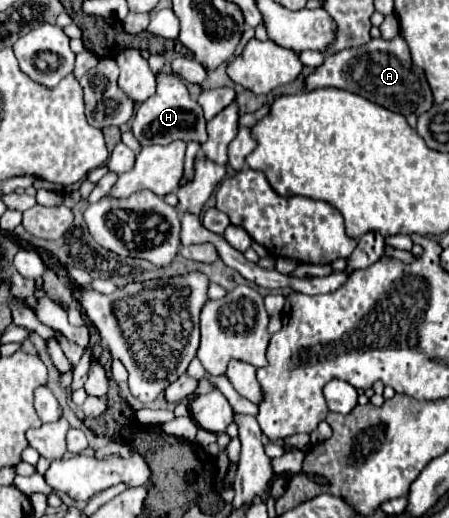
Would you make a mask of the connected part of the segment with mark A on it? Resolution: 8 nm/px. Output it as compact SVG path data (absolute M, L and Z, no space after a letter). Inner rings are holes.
M379 37L379 39L371 39L367 45L361 45L359 49L345 49L335 55L327 55L325 63L317 67L317 71L309 75L305 83L307 91L317 87L337 87L357 93L405 117L411 113L415 115L427 113L433 107L433 93L425 79L425 71L411 61L407 43L401 37L395 37L391 41Z

